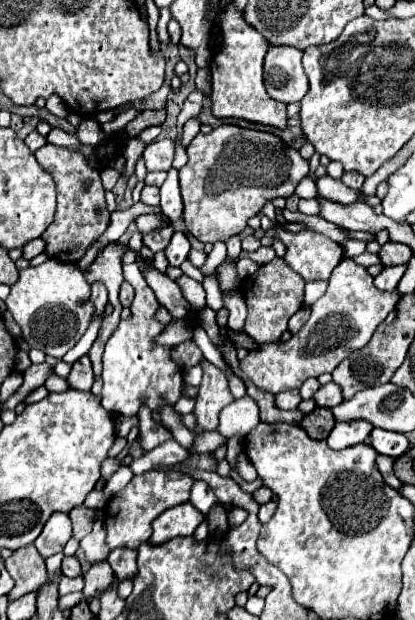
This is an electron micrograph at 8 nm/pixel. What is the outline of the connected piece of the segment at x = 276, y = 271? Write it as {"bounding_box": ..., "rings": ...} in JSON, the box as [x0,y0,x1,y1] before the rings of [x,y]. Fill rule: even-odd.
{"bounding_box":[242,258,304,344],"rings":[[[282,258],[260,266],[260,270],[242,280],[242,292],[248,304],[246,334],[258,344],[276,342],[288,328],[288,320],[304,306],[304,280],[292,272]]]}

